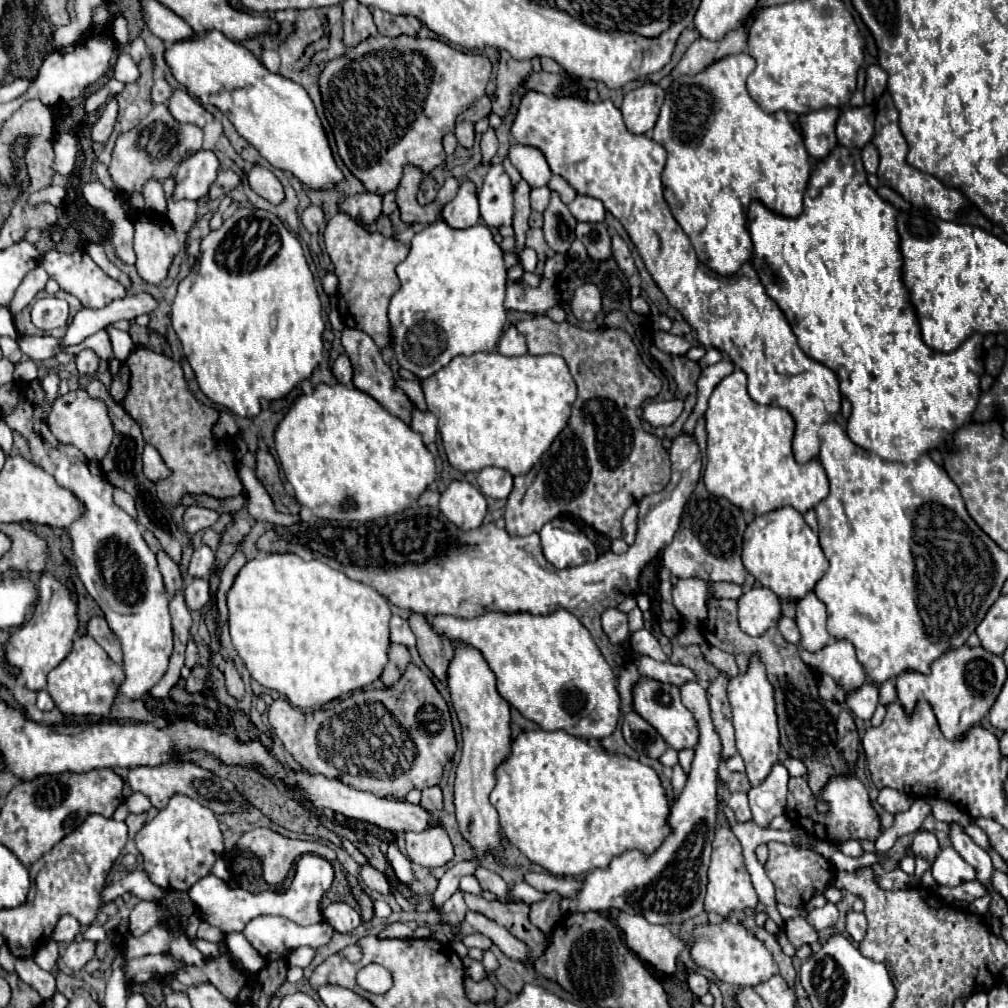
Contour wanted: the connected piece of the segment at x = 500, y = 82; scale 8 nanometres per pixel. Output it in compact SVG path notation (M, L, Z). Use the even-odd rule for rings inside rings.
M501 50L499 58L499 74L497 74L497 90L495 90L495 102L493 102L493 112L499 116L505 116L509 112L509 100L511 92L515 86L523 82L523 78L539 70L539 58L531 60L515 60L507 50Z

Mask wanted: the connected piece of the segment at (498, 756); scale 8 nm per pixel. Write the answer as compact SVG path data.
M455 644L455 656L449 666L447 686L451 692L453 708L463 728L463 756L455 776L455 814L457 814L459 832L475 850L475 858L463 860L443 874L433 896L435 906L441 906L459 888L459 880L465 874L475 874L479 862L489 852L503 856L505 848L503 848L503 834L499 828L499 816L493 804L489 802L489 794L491 788L495 788L495 768L503 764L503 760L507 760L507 756L511 754L509 702L499 696L495 688L495 674L487 666L481 652L465 644Z

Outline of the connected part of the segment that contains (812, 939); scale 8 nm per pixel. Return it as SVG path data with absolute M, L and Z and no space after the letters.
M805 918L785 920L785 934L795 948L801 948L803 944L815 944L819 940L819 932L811 928L811 924L807 924Z

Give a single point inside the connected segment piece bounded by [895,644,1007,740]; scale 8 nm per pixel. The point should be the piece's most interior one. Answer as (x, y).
(963, 684)

